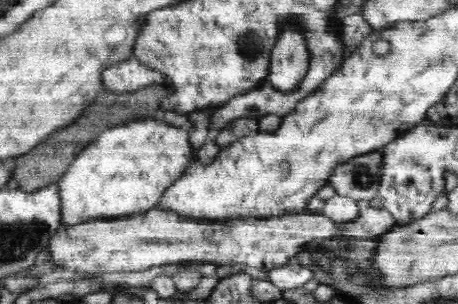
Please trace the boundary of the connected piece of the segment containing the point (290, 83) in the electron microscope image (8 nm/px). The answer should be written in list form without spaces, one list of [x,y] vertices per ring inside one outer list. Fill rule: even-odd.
[[[283,26],[283,33],[278,42],[274,43],[270,53],[270,68],[266,83],[285,94],[297,89],[299,82],[307,75],[309,69],[309,51],[307,51],[306,36],[301,35],[299,26]]]

